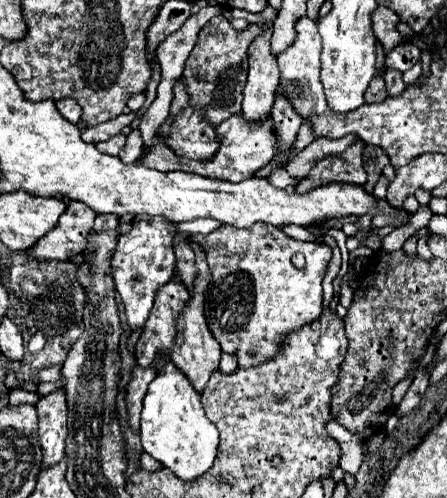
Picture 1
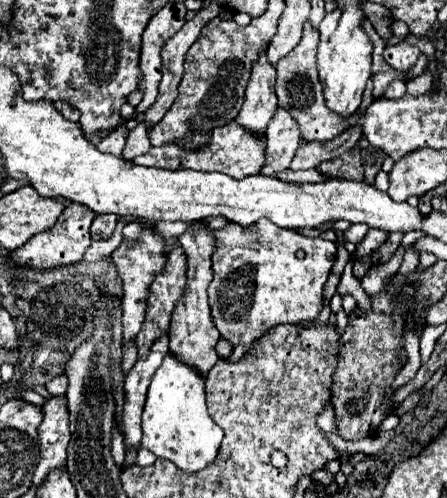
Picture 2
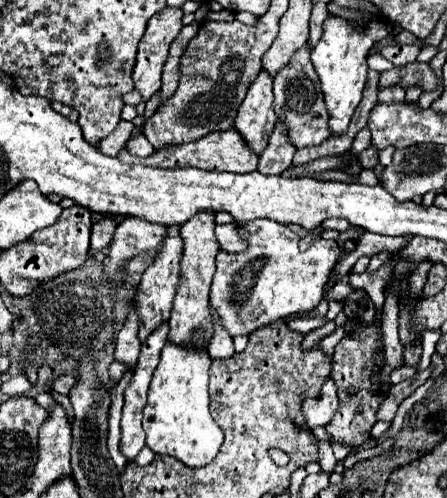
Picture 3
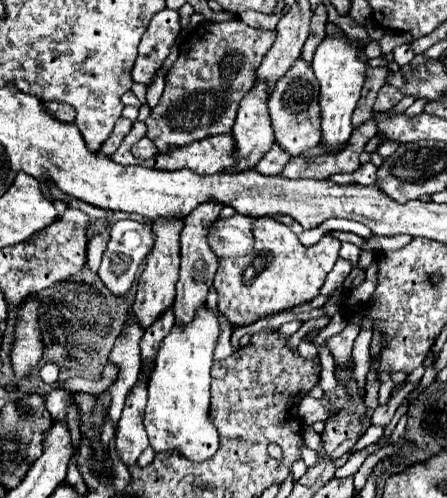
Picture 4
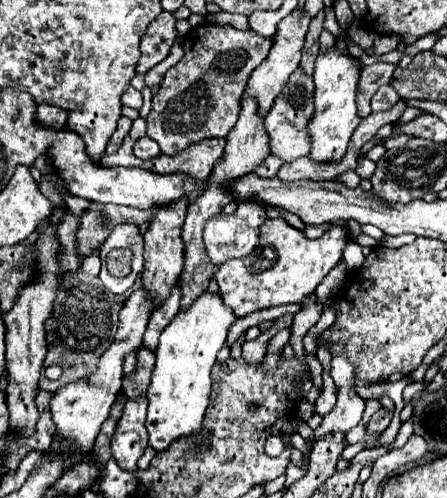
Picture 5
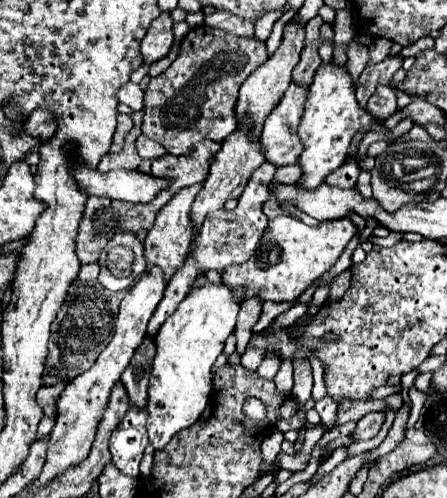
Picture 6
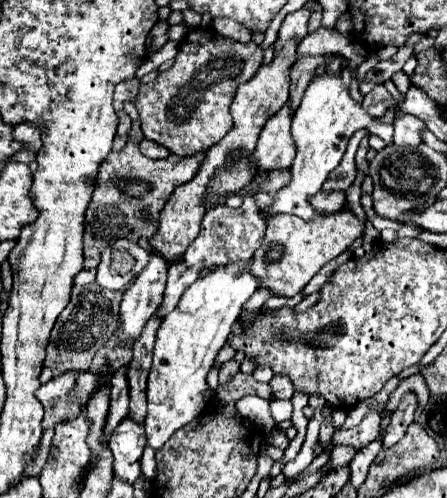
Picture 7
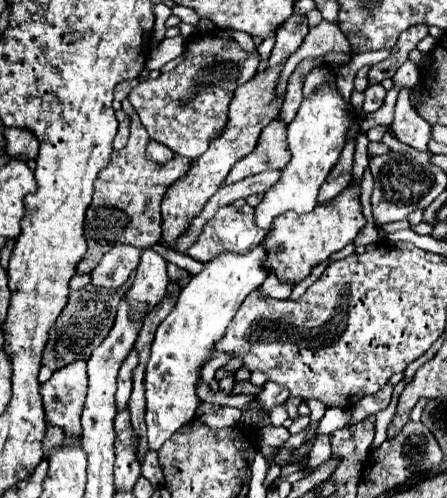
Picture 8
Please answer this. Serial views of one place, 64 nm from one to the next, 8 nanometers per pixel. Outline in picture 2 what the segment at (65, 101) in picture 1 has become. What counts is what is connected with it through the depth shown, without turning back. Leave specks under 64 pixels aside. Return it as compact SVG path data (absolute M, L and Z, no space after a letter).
M56 102L54 106L56 106L56 110L58 110L66 120L70 120L70 122L78 122L80 112L78 112L72 104L68 104L68 102Z

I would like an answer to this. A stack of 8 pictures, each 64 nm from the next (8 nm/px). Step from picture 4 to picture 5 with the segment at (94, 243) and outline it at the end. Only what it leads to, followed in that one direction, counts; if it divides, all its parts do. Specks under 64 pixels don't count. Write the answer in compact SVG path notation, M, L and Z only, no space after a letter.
M96 248L96 252L92 252L92 256L88 256L88 260L82 260L82 272L90 274L90 276L98 276L100 272L100 248Z

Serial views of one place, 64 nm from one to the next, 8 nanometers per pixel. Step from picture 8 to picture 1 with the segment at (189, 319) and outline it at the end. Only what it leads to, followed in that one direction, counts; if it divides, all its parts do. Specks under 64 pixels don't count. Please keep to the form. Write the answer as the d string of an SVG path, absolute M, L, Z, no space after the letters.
M170 362L152 380L144 398L140 438L144 452L148 452L162 466L168 466L168 470L172 470L172 474L176 474L176 478L184 482L200 478L216 458L218 428L206 418L200 394L192 388L188 378Z

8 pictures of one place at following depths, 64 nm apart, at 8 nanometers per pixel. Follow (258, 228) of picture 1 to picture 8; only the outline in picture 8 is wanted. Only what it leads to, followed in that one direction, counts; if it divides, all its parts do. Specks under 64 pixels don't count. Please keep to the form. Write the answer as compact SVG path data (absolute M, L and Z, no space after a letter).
M360 184L348 186L336 198L326 204L316 206L310 214L286 212L272 222L272 232L264 240L266 250L266 272L276 274L276 278L284 284L296 286L304 278L310 276L312 268L328 260L334 252L342 250L346 244L354 242L358 232L364 226L362 204L360 204Z

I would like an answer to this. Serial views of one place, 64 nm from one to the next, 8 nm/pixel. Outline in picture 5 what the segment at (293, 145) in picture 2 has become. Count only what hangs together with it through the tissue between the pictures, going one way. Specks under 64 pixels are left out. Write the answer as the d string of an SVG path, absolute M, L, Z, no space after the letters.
M268 154L266 160L256 168L256 174L258 174L258 176L276 176L276 172L280 170L282 164L284 164L282 160L276 160L276 156Z

